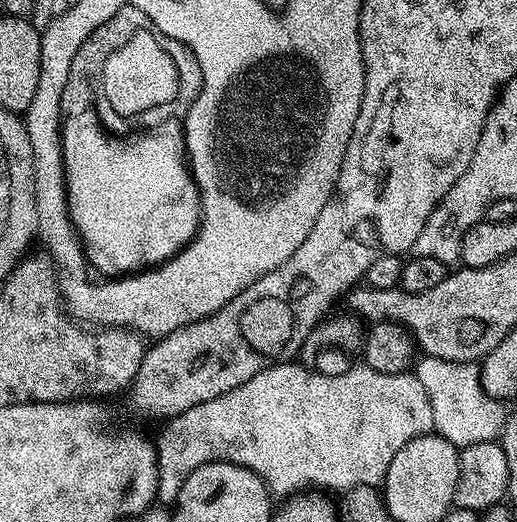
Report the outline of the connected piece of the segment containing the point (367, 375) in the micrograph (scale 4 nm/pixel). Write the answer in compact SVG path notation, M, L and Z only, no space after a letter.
M300 362L272 364L254 374L250 382L242 382L242 386L226 390L226 394L218 394L218 398L210 398L205 404L171 417L154 442L158 466L157 501L164 506L175 505L176 495L186 478L190 478L198 466L214 462L230 462L250 469L262 478L276 498L291 498L305 490L343 494L354 486L383 485L394 454L398 454L406 442L433 431L430 398L426 398L422 382L418 382L411 371L386 374L367 366L359 367L351 366L338 377L327 377Z

